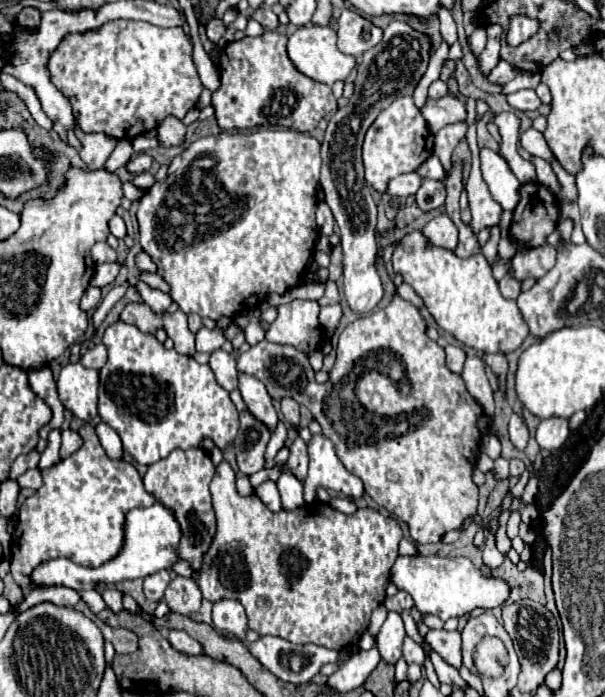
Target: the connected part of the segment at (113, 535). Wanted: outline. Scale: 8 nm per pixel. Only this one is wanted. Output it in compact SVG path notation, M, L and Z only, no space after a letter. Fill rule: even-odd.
M84 424L78 434L84 440L82 448L58 464L44 468L42 488L26 498L18 510L18 524L12 536L12 576L22 588L34 588L28 576L44 560L64 556L77 564L96 568L116 558L124 546L126 514L136 506L158 502L154 494L144 490L142 478L132 464L108 458L94 426Z

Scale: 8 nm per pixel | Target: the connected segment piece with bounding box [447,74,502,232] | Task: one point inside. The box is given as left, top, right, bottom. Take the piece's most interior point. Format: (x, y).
(485, 212)

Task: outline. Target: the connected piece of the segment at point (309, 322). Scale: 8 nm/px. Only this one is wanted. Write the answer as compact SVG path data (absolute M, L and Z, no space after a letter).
M294 300L278 306L278 318L266 332L268 342L288 344L304 354L312 354L322 344L322 326L318 322L318 302Z

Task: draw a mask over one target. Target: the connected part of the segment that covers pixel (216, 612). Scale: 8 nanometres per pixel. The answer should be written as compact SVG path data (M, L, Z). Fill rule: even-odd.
M220 600L214 604L212 610L214 628L222 630L238 640L244 640L248 630L248 620L242 604L236 604L236 600Z

